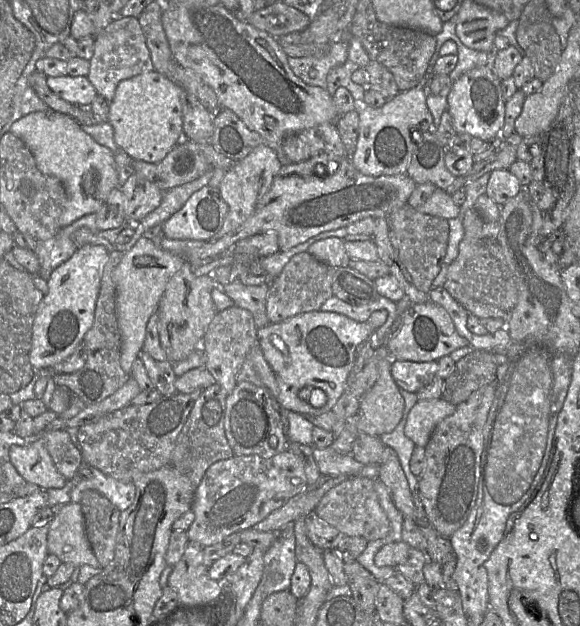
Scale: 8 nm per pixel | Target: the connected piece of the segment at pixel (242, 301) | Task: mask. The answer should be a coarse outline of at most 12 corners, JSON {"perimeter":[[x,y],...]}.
{"perimeter":[[269,284],[220,287],[236,306],[253,315],[257,328],[270,323]]}

